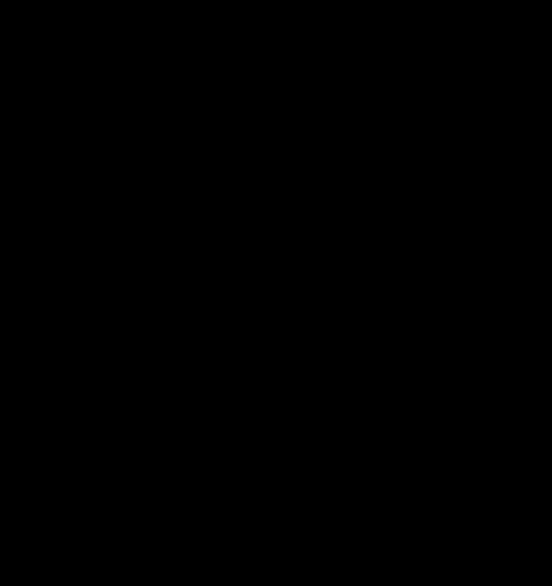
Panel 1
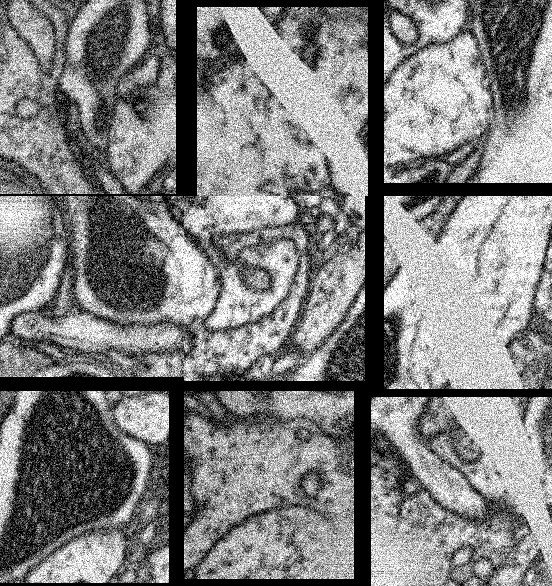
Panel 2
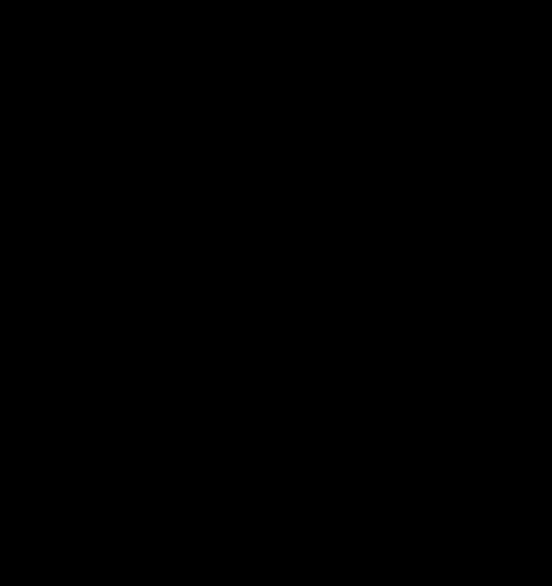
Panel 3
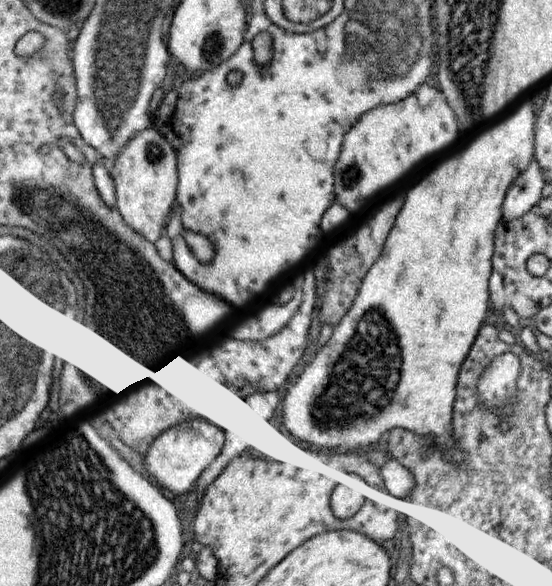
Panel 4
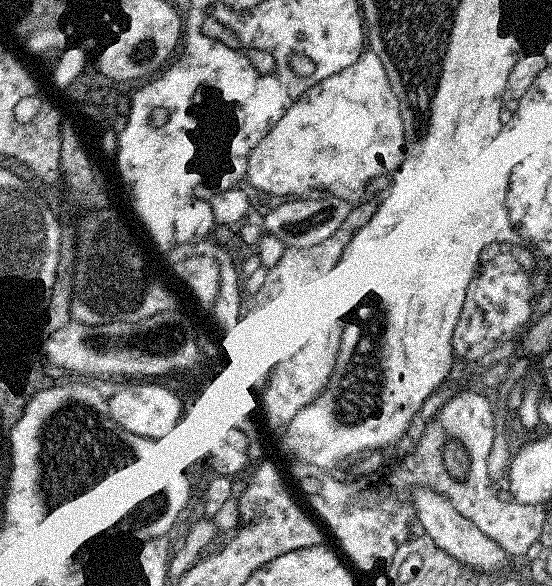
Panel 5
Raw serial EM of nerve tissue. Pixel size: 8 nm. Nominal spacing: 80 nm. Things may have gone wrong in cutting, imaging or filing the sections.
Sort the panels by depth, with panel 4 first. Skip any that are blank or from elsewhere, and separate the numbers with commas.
4, 2, 5

